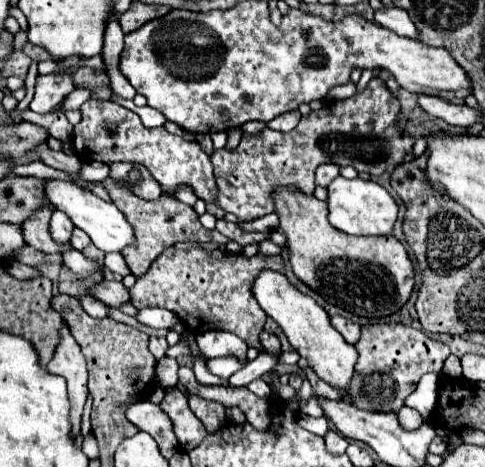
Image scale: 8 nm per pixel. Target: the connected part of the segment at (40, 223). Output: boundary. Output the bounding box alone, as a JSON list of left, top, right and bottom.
[23,209,71,253]

